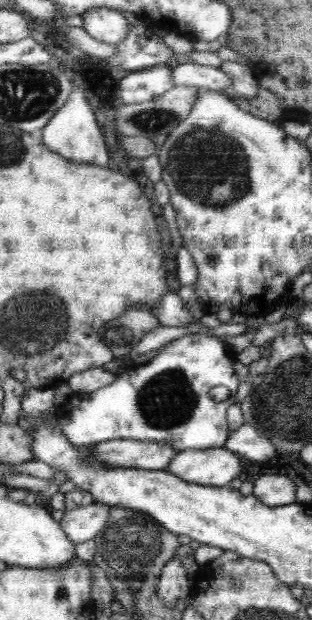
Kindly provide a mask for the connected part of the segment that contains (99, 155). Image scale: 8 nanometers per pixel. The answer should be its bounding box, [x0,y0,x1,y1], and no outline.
[41,86,110,168]

